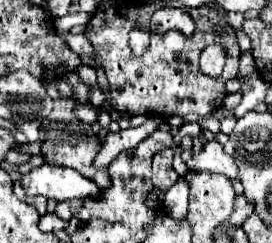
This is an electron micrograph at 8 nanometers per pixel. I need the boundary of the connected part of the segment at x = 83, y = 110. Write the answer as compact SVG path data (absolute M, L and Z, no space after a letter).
M76 102L74 116L80 118L82 122L86 122L86 124L92 124L92 122L96 122L96 118L98 118L98 108L92 106L92 104L80 104L80 102Z

